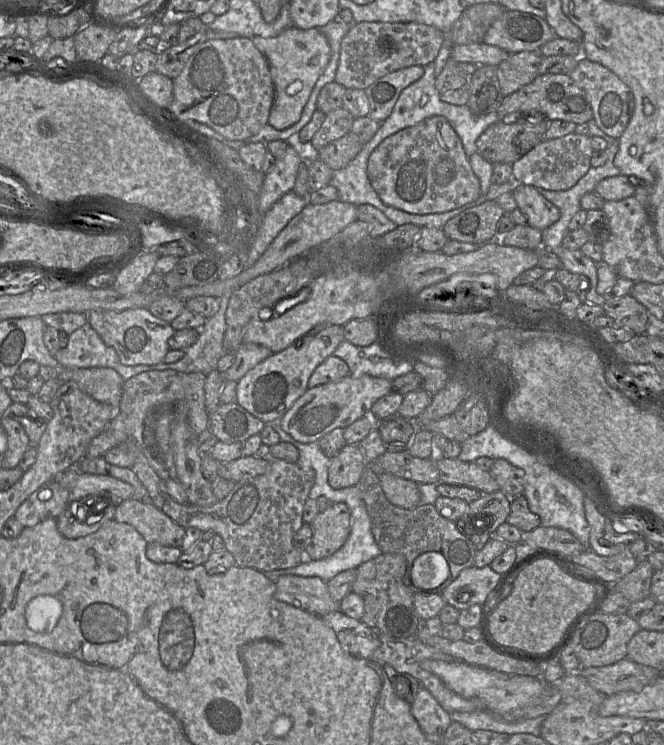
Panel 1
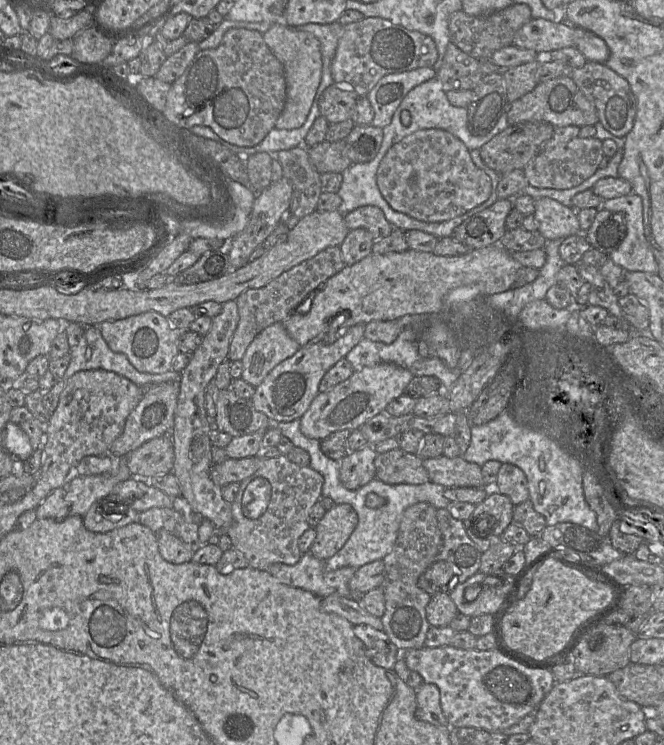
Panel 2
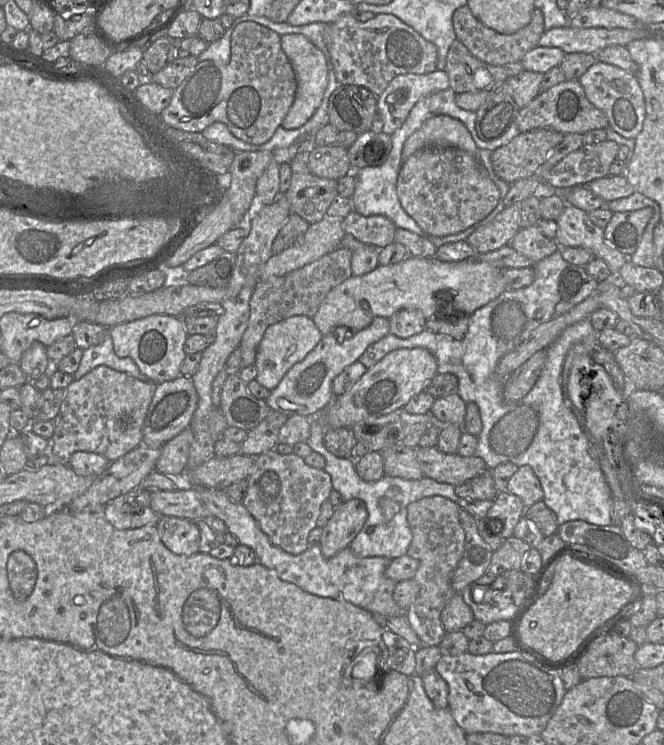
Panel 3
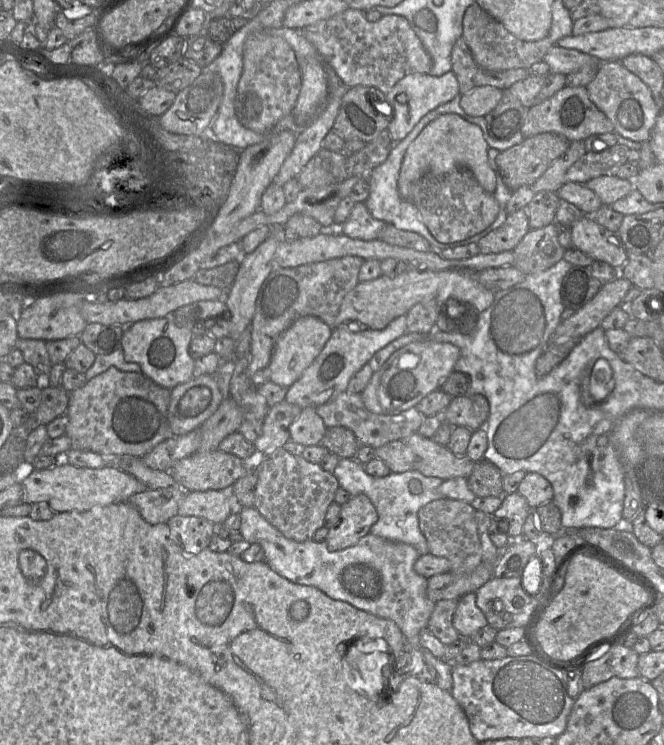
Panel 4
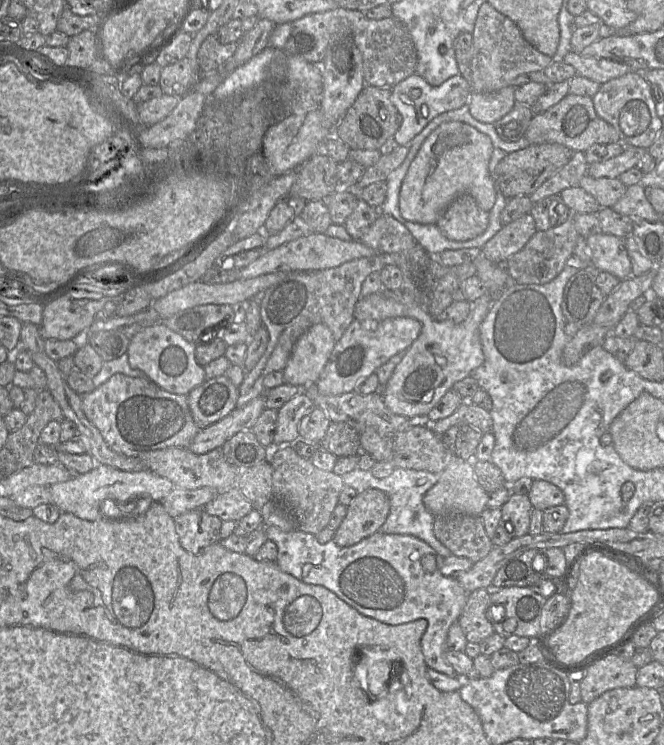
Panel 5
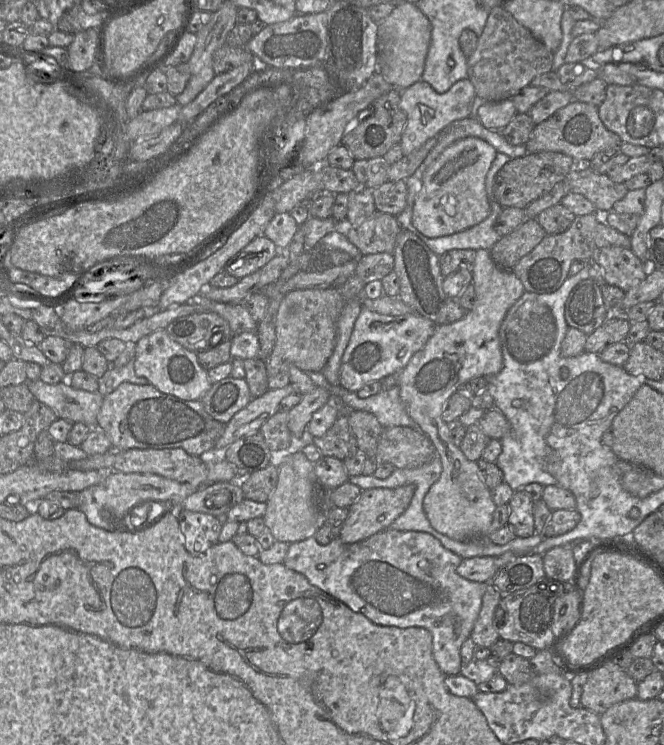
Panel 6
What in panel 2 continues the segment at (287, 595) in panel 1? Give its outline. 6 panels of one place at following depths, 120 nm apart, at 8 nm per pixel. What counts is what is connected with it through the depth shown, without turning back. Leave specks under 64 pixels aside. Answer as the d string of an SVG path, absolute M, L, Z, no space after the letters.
M329 595L321 598L321 607L326 612L338 614L353 625L365 624L378 630L383 628L381 618L362 608L358 598Z

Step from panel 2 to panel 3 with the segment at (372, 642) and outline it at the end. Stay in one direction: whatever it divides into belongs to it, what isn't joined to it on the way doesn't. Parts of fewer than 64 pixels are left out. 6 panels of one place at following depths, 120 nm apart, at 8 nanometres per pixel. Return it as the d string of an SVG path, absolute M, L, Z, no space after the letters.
M387 629L383 631L382 638L388 648L387 665L390 670L406 675L416 675L416 649L412 647L404 638Z

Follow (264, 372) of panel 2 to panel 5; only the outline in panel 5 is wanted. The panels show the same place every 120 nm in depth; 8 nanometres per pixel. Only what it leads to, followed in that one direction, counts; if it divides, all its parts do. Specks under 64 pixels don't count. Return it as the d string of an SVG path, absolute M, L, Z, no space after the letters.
M325 324L311 326L294 344L286 367L283 369L284 382L303 387L306 382L316 382L323 372L335 346L331 330Z

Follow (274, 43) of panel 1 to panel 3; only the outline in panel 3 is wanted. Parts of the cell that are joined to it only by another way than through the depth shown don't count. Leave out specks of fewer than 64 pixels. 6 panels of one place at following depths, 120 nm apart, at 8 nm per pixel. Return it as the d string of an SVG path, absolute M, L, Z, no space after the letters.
M302 34L282 35L281 47L291 62L297 79L296 96L281 127L293 130L303 126L320 106L328 83L328 68L323 53Z

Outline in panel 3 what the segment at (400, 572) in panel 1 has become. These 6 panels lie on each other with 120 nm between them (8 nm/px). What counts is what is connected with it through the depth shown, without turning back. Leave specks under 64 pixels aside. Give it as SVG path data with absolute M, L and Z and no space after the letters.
M443 496L424 497L407 507L412 541L406 555L419 561L413 580L420 590L414 603L406 610L405 617L422 645L427 647L438 646L447 633L441 622L441 612L456 594L452 587L452 575L463 555L465 543L459 510L457 503Z

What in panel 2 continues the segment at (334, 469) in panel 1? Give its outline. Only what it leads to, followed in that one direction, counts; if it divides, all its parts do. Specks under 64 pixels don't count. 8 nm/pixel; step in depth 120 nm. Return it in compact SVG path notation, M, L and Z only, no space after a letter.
M372 445L347 453L340 460L339 478L345 488L359 489L376 478L374 461L378 453Z

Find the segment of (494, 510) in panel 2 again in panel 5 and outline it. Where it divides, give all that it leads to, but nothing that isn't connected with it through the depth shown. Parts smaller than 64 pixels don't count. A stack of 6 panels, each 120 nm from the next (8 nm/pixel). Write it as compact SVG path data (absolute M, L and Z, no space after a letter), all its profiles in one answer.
M511 494L508 501L500 508L501 520L506 522L507 532L511 534L513 528L513 538L528 534L533 506L527 495Z

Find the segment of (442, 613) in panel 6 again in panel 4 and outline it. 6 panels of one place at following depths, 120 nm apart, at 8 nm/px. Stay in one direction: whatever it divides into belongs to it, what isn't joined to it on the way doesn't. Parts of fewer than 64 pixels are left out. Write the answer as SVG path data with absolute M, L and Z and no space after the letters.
M254 507L242 508L238 515L241 519L239 532L243 540L262 547L265 555L264 562L274 572L292 583L315 587L333 600L343 601L359 610L393 621L400 628L412 648L422 650L428 672L432 676L432 683L442 690L451 691L453 663L436 658L430 651L420 647L420 633L422 630L427 630L427 624L436 602L428 598L427 578L414 570L414 564L420 554L413 546L368 534L354 546L337 552L330 552L325 541L314 542L311 539L305 542L295 542L285 538Z

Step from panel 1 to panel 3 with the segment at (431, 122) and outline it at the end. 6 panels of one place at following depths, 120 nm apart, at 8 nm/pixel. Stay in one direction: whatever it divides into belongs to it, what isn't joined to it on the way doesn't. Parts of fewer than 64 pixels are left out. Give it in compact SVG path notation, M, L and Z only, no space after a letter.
M427 147L402 163L397 195L403 209L425 232L443 237L466 230L491 214L499 201L499 188L469 153L455 147Z

